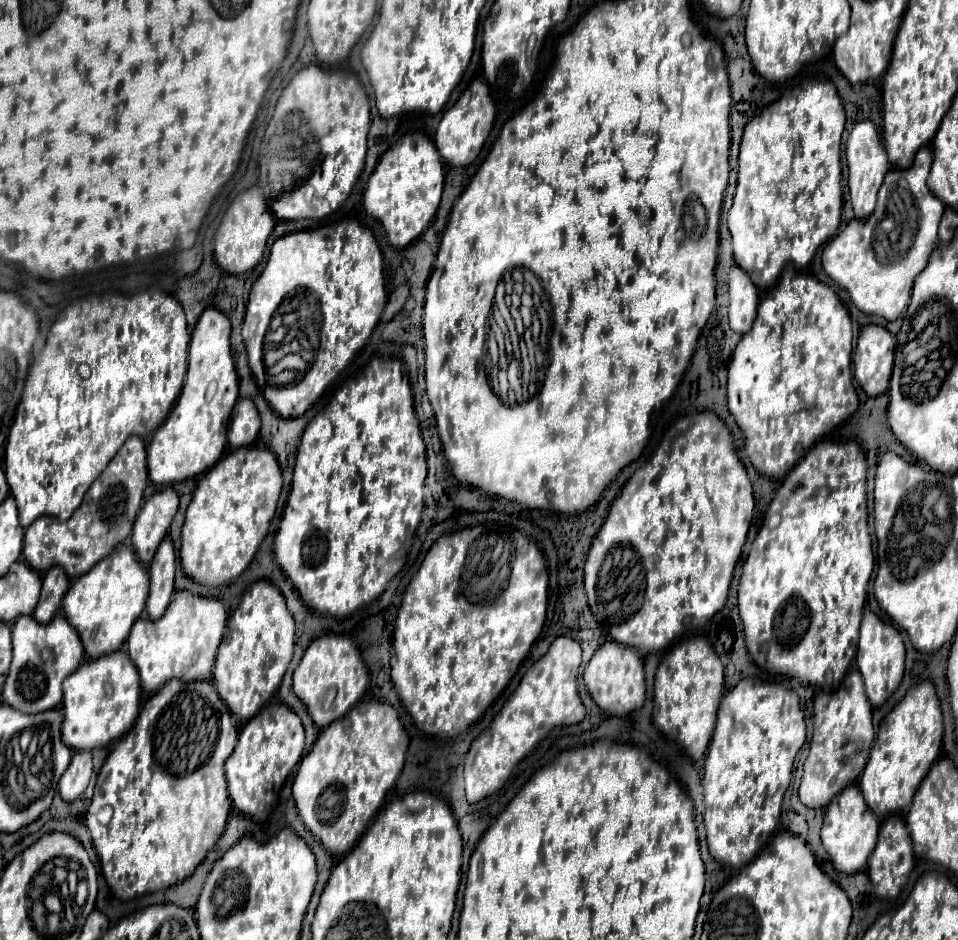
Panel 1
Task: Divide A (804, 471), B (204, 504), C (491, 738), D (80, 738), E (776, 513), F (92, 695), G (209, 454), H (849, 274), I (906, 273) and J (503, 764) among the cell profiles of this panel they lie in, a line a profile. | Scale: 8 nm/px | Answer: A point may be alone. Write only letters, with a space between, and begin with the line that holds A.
A E
B
C J
D F
G
H I

